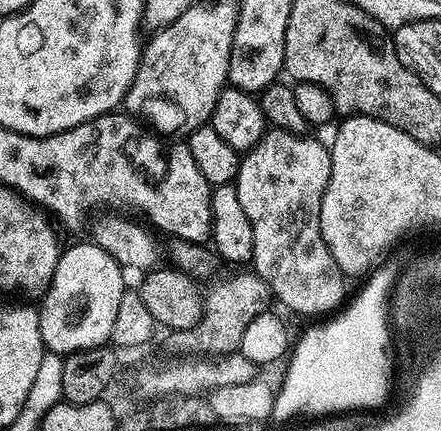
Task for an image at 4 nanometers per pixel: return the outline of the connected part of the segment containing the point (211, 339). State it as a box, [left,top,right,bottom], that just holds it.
[182,270,273,356]

